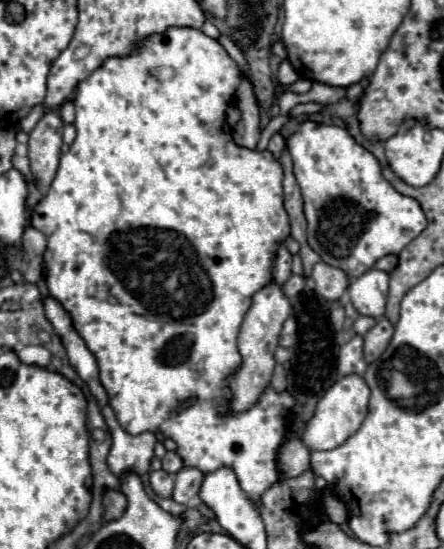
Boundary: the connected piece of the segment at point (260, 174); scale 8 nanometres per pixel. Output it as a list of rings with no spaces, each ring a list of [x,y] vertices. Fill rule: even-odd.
[[[174,27],[166,29],[166,33],[150,37],[146,45],[142,45],[142,53],[136,53],[134,57],[110,57],[106,59],[96,71],[92,71],[90,77],[78,83],[76,91],[76,119],[74,127],[78,131],[74,143],[70,145],[70,151],[62,155],[58,173],[44,195],[44,199],[34,207],[32,225],[42,231],[48,239],[44,261],[42,261],[42,273],[46,273],[46,285],[50,289],[50,295],[64,307],[64,311],[72,319],[72,327],[76,333],[84,339],[88,349],[94,353],[98,367],[100,367],[100,383],[104,385],[110,405],[118,417],[118,423],[128,433],[164,433],[164,437],[176,441],[178,455],[182,457],[186,467],[196,467],[202,473],[212,473],[220,467],[232,467],[242,491],[250,497],[250,501],[260,509],[262,507],[262,495],[264,491],[278,481],[278,469],[276,469],[276,455],[278,447],[286,441],[288,433],[288,421],[290,421],[290,409],[294,407],[294,397],[288,391],[276,391],[272,385],[266,387],[262,397],[242,413],[234,413],[230,409],[232,391],[230,391],[230,377],[240,369],[242,357],[238,353],[238,331],[244,321],[244,315],[252,303],[252,295],[262,289],[266,283],[272,281],[272,265],[276,259],[278,245],[284,243],[290,235],[288,215],[282,205],[282,165],[280,161],[266,149],[266,151],[250,151],[246,147],[240,147],[234,143],[233,129],[226,123],[226,107],[230,105],[236,87],[242,83],[242,75],[238,65],[228,57],[226,49],[204,35],[200,29],[192,27]],[[102,295],[118,297],[118,303],[112,305],[106,299],[100,299]],[[130,297],[134,297],[140,305],[146,307],[148,297],[152,297],[152,317],[140,311],[140,307],[130,307]],[[202,363],[202,369],[196,369],[196,365]],[[188,399],[196,399],[194,405],[182,407]]]

